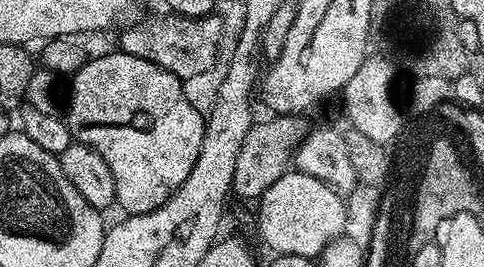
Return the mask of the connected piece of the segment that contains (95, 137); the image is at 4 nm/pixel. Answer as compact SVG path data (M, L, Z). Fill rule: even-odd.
M122 51L103 53L100 57L84 60L83 66L70 78L71 102L65 120L72 138L87 145L109 167L115 184L115 200L124 214L148 213L175 194L185 183L203 142L204 114L187 98L184 82L169 71Z

